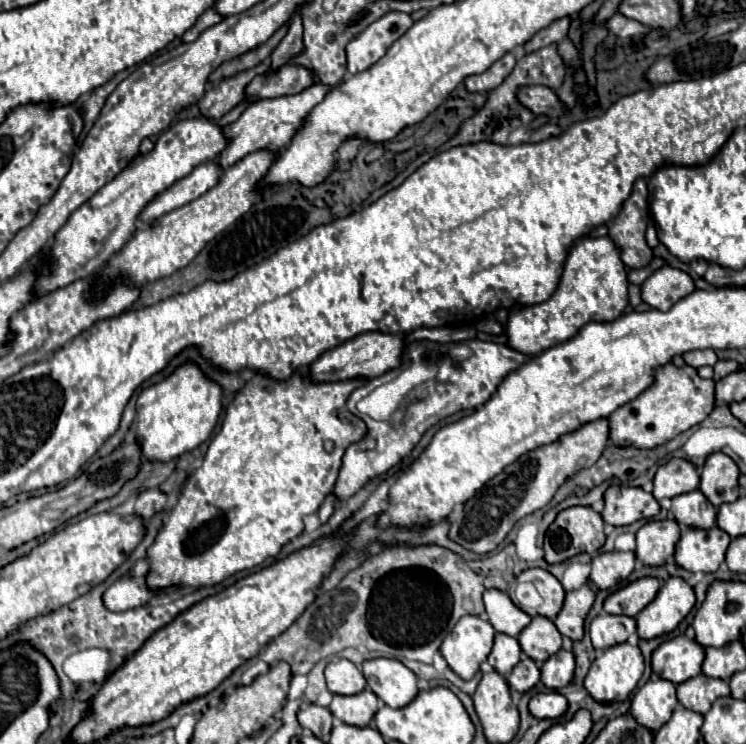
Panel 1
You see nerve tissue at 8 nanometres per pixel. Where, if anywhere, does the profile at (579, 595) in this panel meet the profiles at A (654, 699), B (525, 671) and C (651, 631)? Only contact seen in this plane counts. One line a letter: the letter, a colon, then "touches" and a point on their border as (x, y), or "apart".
A: apart
B: apart
C: apart

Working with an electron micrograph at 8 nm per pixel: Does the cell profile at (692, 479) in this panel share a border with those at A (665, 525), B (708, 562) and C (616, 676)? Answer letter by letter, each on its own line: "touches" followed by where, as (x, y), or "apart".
A: apart
B: apart
C: apart

